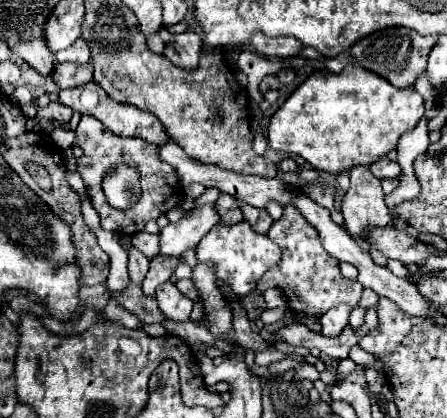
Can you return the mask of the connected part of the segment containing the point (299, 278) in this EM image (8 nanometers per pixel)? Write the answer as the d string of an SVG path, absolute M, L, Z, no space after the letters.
M284 207L284 215L274 221L268 229L268 237L280 245L282 249L282 261L278 263L276 269L270 269L258 283L258 291L266 291L270 287L278 287L284 291L288 299L288 307L296 313L306 313L306 315L324 315L332 307L346 303L350 307L356 307L360 297L362 297L362 287L358 281L344 279L340 273L340 261L334 259L332 255L326 253L326 249L320 243L318 231L294 209L294 207Z

